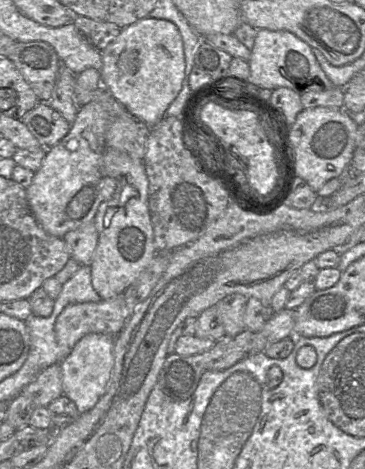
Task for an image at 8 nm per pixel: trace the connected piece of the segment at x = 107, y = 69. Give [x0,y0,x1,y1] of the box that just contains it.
[101,17,185,127]

